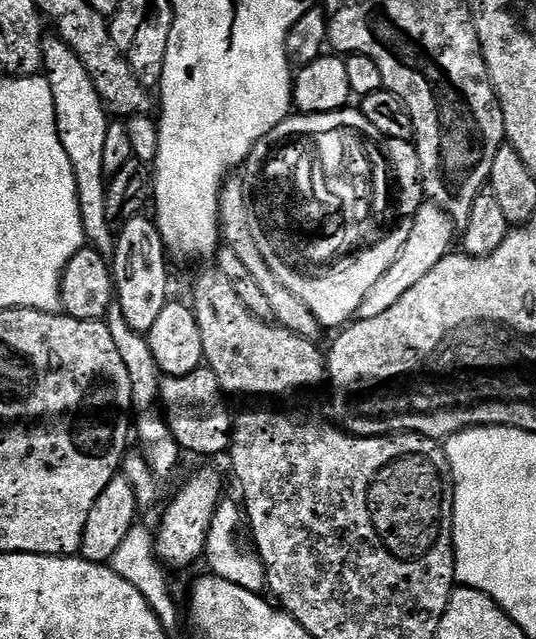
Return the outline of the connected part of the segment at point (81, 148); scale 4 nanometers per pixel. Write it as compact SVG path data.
M48 35L43 41L42 71L49 82L49 90L53 90L53 106L61 146L65 146L65 154L69 154L69 162L73 166L83 235L90 247L104 254L114 253L117 236L107 217L109 177L104 161L105 134L112 123L107 107L103 105L103 99L93 84L89 70L85 70L85 62L81 62L71 45L60 40L58 35Z

